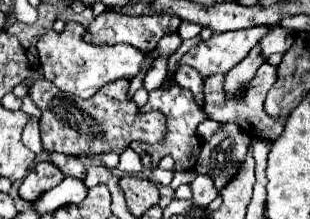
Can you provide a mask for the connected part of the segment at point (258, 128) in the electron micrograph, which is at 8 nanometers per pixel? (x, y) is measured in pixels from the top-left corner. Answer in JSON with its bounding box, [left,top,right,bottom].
[204,63,286,141]

